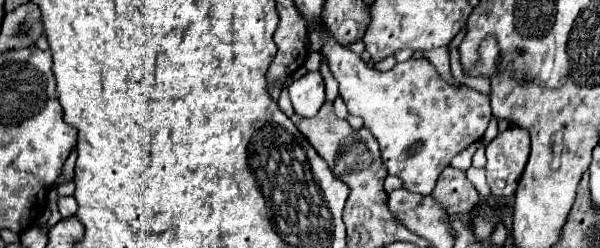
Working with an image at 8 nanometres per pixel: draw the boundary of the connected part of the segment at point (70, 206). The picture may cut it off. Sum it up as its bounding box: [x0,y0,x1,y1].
[58,196,77,217]

